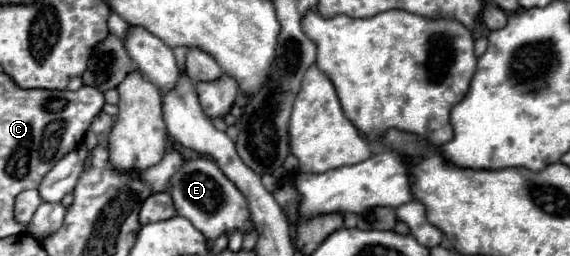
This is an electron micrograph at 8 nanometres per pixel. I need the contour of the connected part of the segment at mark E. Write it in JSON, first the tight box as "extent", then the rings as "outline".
{"extent":[169,156,253,240],"outline":[[[201,156],[185,160],[179,172],[175,172],[169,180],[169,194],[177,214],[187,218],[207,240],[215,240],[223,232],[231,234],[237,228],[241,232],[253,228],[245,196],[235,188],[235,184],[231,184],[231,180],[227,180],[213,158]]]}

